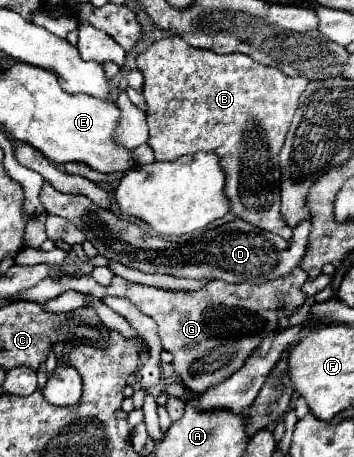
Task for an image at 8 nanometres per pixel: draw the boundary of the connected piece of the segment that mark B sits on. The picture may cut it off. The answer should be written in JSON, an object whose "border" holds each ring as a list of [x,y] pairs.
{"border":[[[179,35],[153,41],[143,53],[139,53],[137,69],[145,77],[141,93],[147,103],[147,145],[151,147],[155,161],[171,161],[181,153],[215,153],[221,169],[225,171],[225,197],[229,201],[229,211],[259,229],[291,239],[291,229],[287,229],[279,213],[279,151],[289,131],[293,113],[297,111],[299,97],[309,81],[305,77],[287,77],[279,69],[261,65],[243,53],[221,55],[211,49],[191,47]]]}

